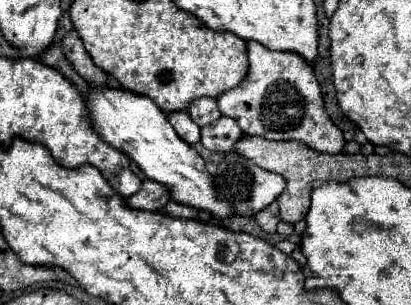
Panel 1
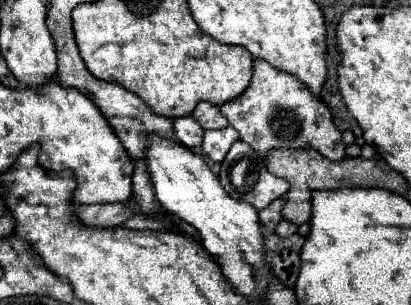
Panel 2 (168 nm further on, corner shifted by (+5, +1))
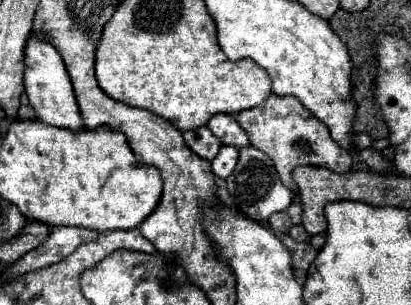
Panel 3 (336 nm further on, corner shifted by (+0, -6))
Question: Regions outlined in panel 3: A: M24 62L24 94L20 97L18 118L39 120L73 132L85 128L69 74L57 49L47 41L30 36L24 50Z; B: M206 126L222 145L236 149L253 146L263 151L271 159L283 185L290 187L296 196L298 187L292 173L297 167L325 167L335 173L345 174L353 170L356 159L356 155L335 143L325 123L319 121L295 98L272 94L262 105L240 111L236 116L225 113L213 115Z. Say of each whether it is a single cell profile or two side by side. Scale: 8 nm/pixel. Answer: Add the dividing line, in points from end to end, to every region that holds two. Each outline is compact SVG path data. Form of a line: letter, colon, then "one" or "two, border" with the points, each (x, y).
A: two, border (25, 93), (28, 103), (38, 119)
B: two, border (235, 116), (236, 122), (248, 136), (250, 145)

